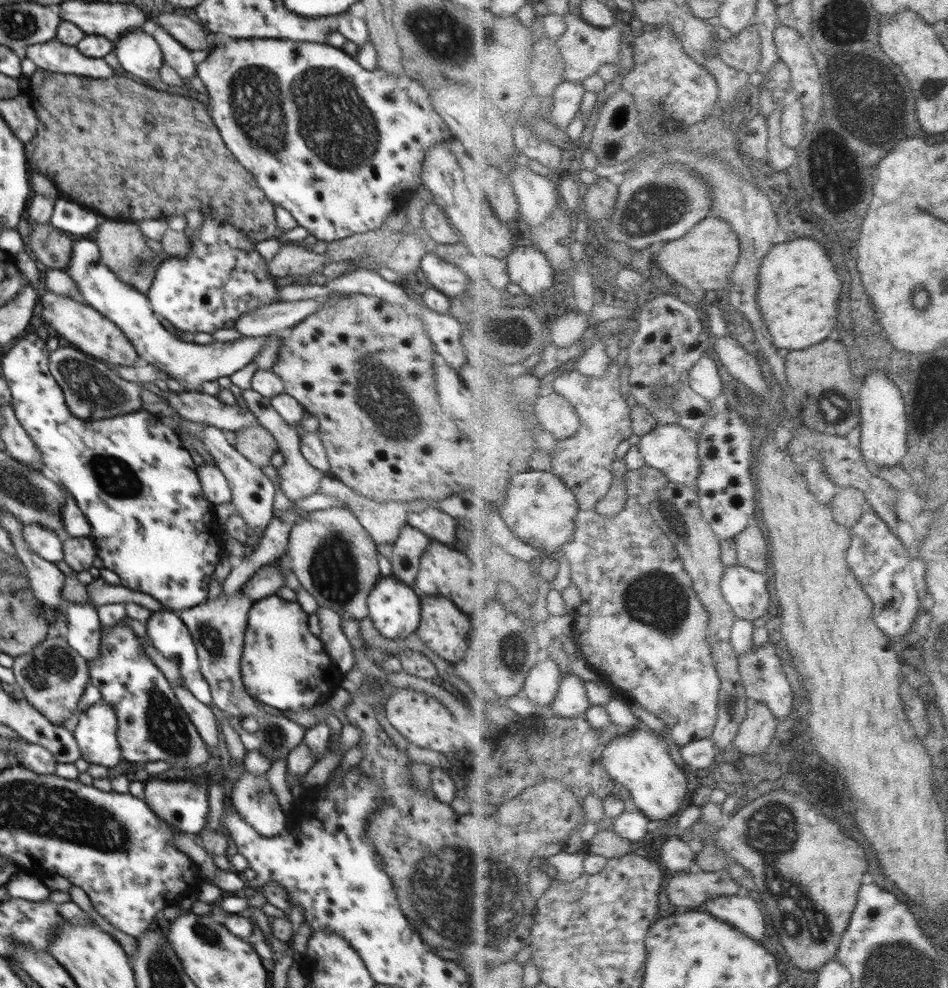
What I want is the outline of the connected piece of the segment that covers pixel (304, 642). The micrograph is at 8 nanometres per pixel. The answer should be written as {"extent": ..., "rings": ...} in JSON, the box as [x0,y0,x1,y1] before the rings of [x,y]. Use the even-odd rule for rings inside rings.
{"extent":[241,595,331,714],"rings":[[[278,595],[258,599],[250,608],[245,630],[241,675],[245,689],[256,700],[284,714],[312,708],[331,688],[324,680],[324,670],[330,664],[323,642],[308,626],[309,614],[294,601],[284,601]]]}

